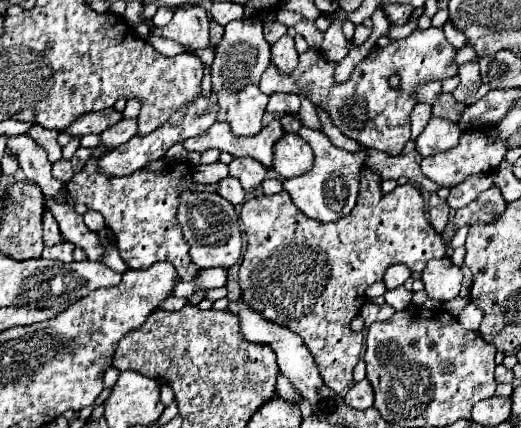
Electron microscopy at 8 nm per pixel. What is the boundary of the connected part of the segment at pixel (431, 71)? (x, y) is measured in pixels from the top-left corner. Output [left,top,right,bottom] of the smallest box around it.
[260,28,458,156]

